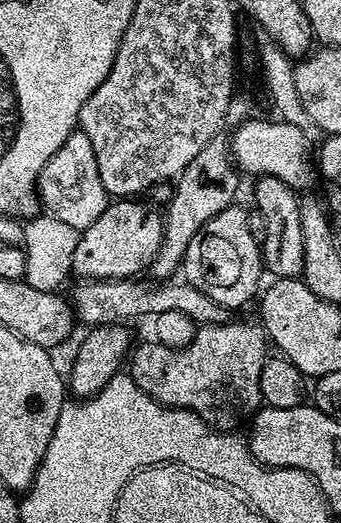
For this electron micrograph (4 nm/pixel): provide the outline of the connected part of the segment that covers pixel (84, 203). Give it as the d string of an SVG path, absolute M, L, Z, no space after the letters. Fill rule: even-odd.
M75 129L52 153L48 165L44 165L42 176L38 179L40 203L49 214L79 229L84 229L104 213L108 196L104 181L100 181L100 169L96 165L96 153L92 153L92 141L81 129Z

